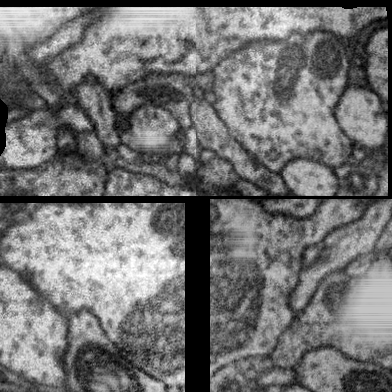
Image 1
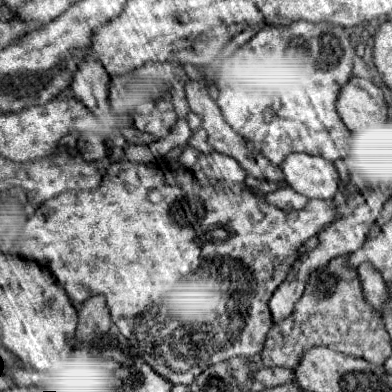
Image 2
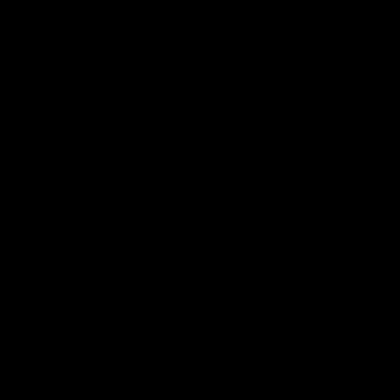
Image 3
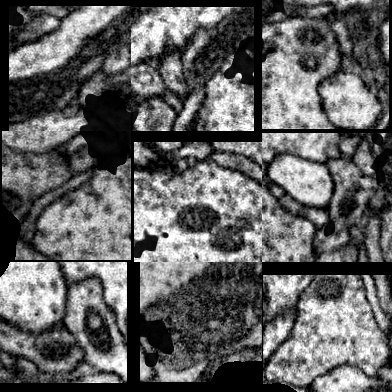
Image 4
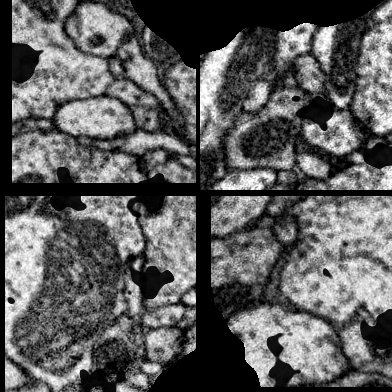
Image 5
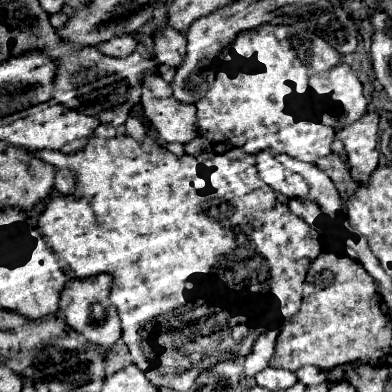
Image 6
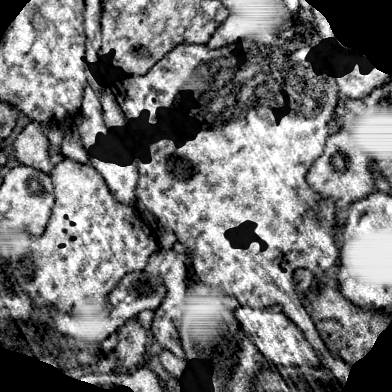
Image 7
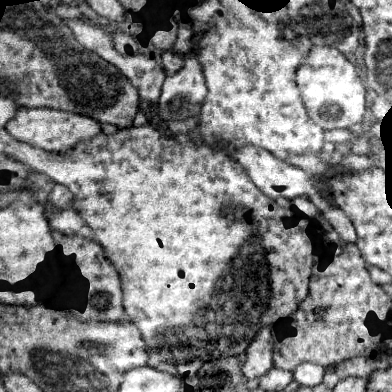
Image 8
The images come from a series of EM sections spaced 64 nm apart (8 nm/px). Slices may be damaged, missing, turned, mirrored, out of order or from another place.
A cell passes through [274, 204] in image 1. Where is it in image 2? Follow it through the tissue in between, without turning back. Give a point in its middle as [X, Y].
[287, 199]

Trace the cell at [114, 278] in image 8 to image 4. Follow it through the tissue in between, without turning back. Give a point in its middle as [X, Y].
[88, 317]

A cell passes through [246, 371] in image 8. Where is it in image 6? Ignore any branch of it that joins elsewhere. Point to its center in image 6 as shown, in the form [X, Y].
[266, 342]

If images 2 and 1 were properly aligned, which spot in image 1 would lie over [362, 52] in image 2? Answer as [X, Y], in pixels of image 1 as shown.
[357, 58]

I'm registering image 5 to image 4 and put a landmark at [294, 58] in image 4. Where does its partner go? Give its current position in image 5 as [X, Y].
[37, 15]

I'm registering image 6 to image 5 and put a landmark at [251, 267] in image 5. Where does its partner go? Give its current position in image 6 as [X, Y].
[23, 189]

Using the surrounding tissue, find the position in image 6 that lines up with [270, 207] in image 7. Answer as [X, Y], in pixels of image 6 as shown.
[129, 230]

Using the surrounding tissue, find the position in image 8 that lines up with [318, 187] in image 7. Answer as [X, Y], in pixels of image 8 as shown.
[101, 273]

